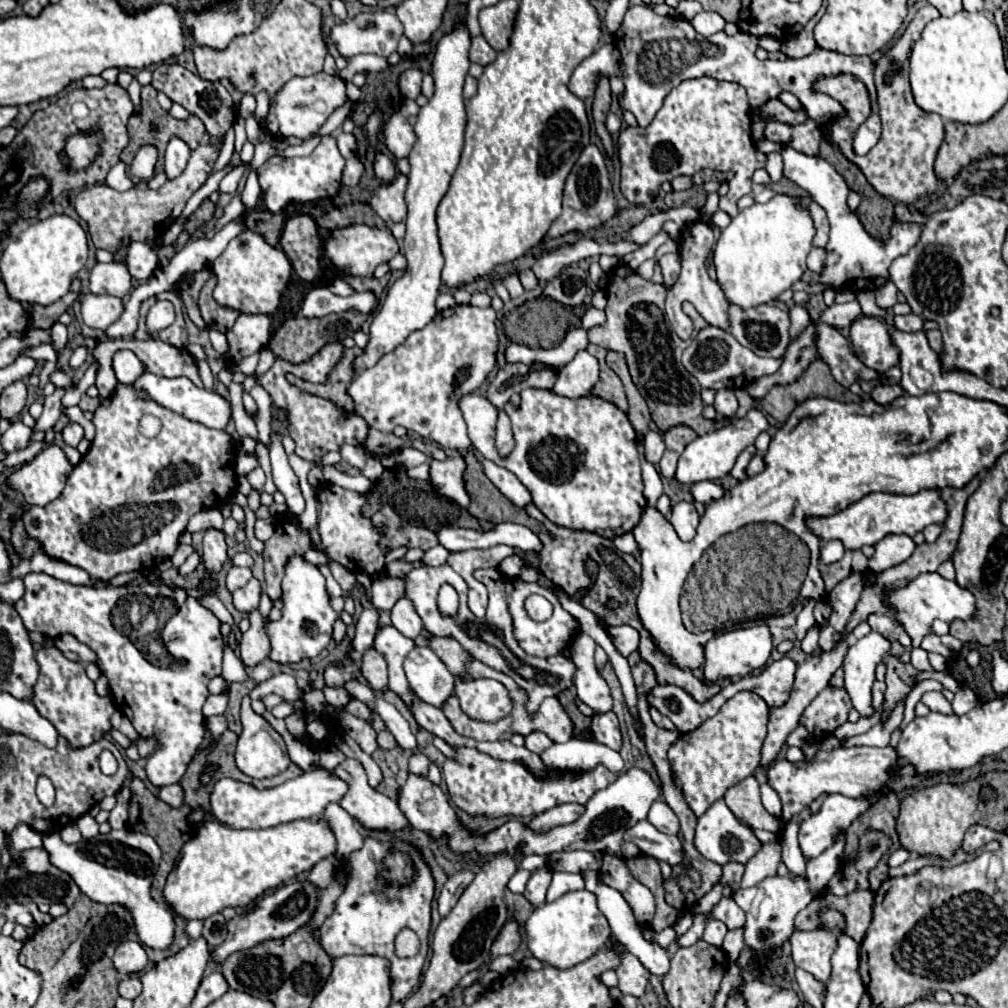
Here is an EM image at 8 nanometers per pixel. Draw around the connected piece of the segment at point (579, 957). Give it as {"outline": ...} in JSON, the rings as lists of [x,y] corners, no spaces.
{"outline":[[[588,890],[568,892],[554,902],[538,906],[526,920],[524,932],[532,956],[558,970],[574,968],[576,964],[588,960],[604,946],[612,934],[604,914],[596,906],[596,896]]]}

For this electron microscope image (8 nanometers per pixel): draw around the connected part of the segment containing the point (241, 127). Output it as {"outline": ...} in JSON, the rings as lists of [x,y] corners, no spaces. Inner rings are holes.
{"outline":[[[238,117],[233,128],[235,132],[234,150],[240,153],[244,142],[247,140],[245,120],[242,117]]]}

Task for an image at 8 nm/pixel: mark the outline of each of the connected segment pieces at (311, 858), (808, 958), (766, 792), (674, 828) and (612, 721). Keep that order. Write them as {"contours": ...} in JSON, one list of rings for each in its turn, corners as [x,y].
{"contours":[[[[324,818],[294,820],[290,824],[280,824],[276,828],[264,828],[264,830],[250,830],[250,828],[236,830],[208,820],[198,828],[196,836],[184,844],[178,862],[166,880],[164,898],[172,906],[172,910],[182,918],[206,920],[208,916],[220,912],[226,906],[250,904],[268,888],[276,888],[282,882],[288,882],[302,872],[308,872],[316,862],[334,854],[336,854],[336,836]]],[[[822,908],[820,926],[812,932],[794,932],[790,938],[792,960],[798,968],[810,972],[818,982],[830,978],[830,958],[838,948],[838,936],[844,934],[846,922],[838,910]]],[[[762,784],[762,786],[760,786],[760,792],[762,792],[762,804],[764,804],[764,808],[766,808],[772,816],[780,818],[782,802],[780,802],[780,796],[774,792],[774,788],[770,788],[768,784]]],[[[656,800],[650,806],[650,812],[648,812],[646,820],[664,834],[678,834],[678,830],[680,830],[676,814],[672,812],[672,808],[664,800]]],[[[614,712],[596,714],[592,718],[592,735],[598,743],[613,750],[619,751],[622,748],[622,732],[620,732],[618,718]]]]}

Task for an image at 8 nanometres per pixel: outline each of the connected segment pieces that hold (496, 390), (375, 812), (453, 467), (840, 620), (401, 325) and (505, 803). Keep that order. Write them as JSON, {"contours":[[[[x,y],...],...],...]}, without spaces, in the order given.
{"contours":[[[[506,364],[498,370],[496,378],[488,386],[488,400],[502,410],[512,394],[524,388],[544,388],[550,390],[556,382],[556,374],[550,368],[534,368],[526,364]]],[[[346,758],[334,768],[334,774],[350,784],[340,806],[368,830],[402,830],[408,824],[396,802],[368,786],[366,772],[358,760]]],[[[462,454],[448,456],[442,462],[438,462],[438,460],[430,462],[430,484],[434,484],[434,490],[440,496],[454,500],[462,508],[466,508],[470,504],[468,492],[464,490],[464,482],[462,482],[464,468],[466,468],[466,464],[464,464]]],[[[852,572],[848,578],[838,582],[826,596],[826,602],[832,606],[828,622],[820,630],[820,648],[830,650],[834,646],[834,636],[840,636],[844,630],[864,586],[864,572]]],[[[464,22],[456,24],[450,34],[446,34],[438,46],[432,62],[432,78],[434,78],[434,96],[428,100],[424,108],[418,112],[418,120],[414,124],[414,132],[418,136],[408,160],[408,188],[406,188],[406,236],[404,236],[404,256],[408,260],[406,274],[398,278],[386,294],[384,304],[370,326],[370,344],[360,358],[354,360],[356,372],[374,366],[384,354],[392,352],[396,346],[404,344],[410,332],[424,328],[436,316],[436,298],[440,294],[442,284],[442,266],[444,258],[438,244],[438,226],[436,226],[436,208],[442,196],[448,190],[452,174],[458,166],[462,144],[464,144],[464,128],[466,128],[466,112],[462,86],[468,74],[468,50],[470,50],[470,32]]],[[[452,746],[456,756],[446,758],[442,766],[442,776],[448,786],[448,794],[452,802],[470,814],[486,816],[486,818],[530,818],[546,812],[548,808],[554,808],[558,804],[586,804],[586,800],[598,792],[600,788],[606,788],[616,780],[612,772],[604,764],[598,764],[594,770],[588,772],[576,772],[576,770],[558,770],[556,776],[534,776],[522,762],[504,762],[494,760],[486,756],[484,752],[478,752],[476,748],[468,746]]]]}

